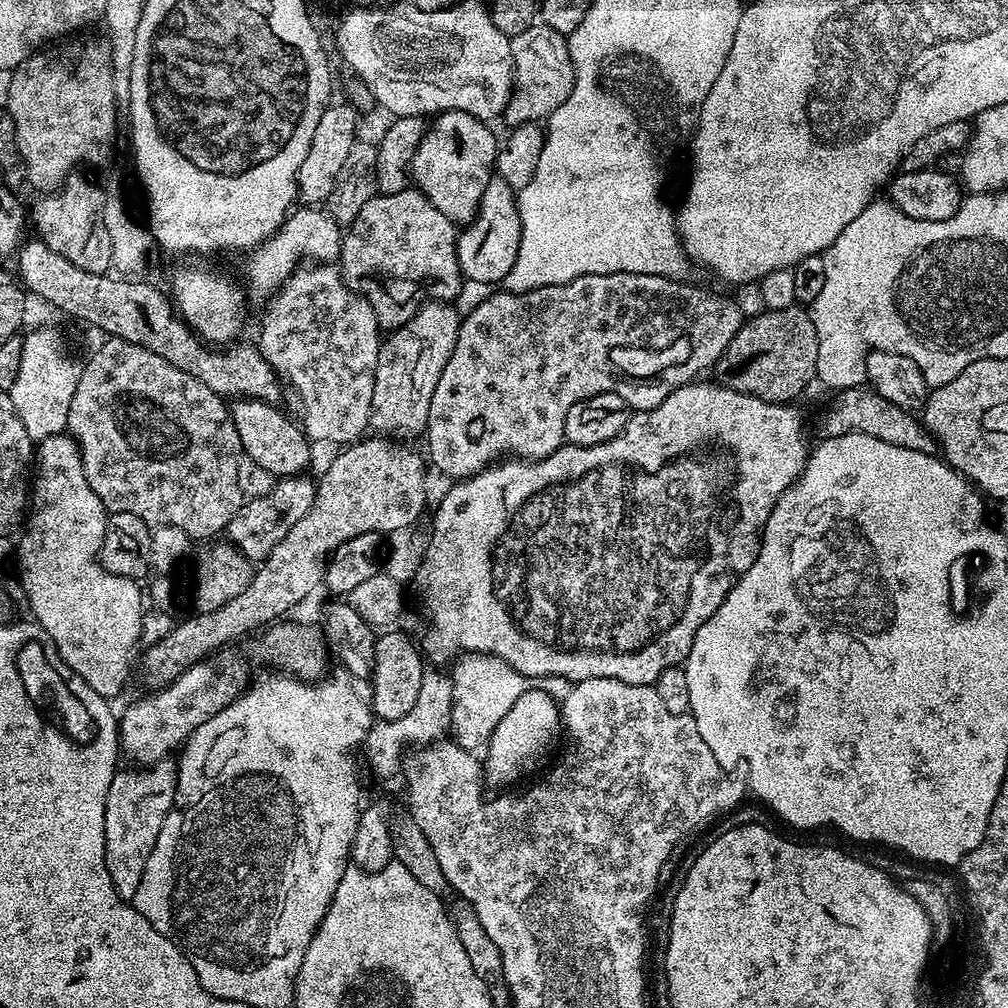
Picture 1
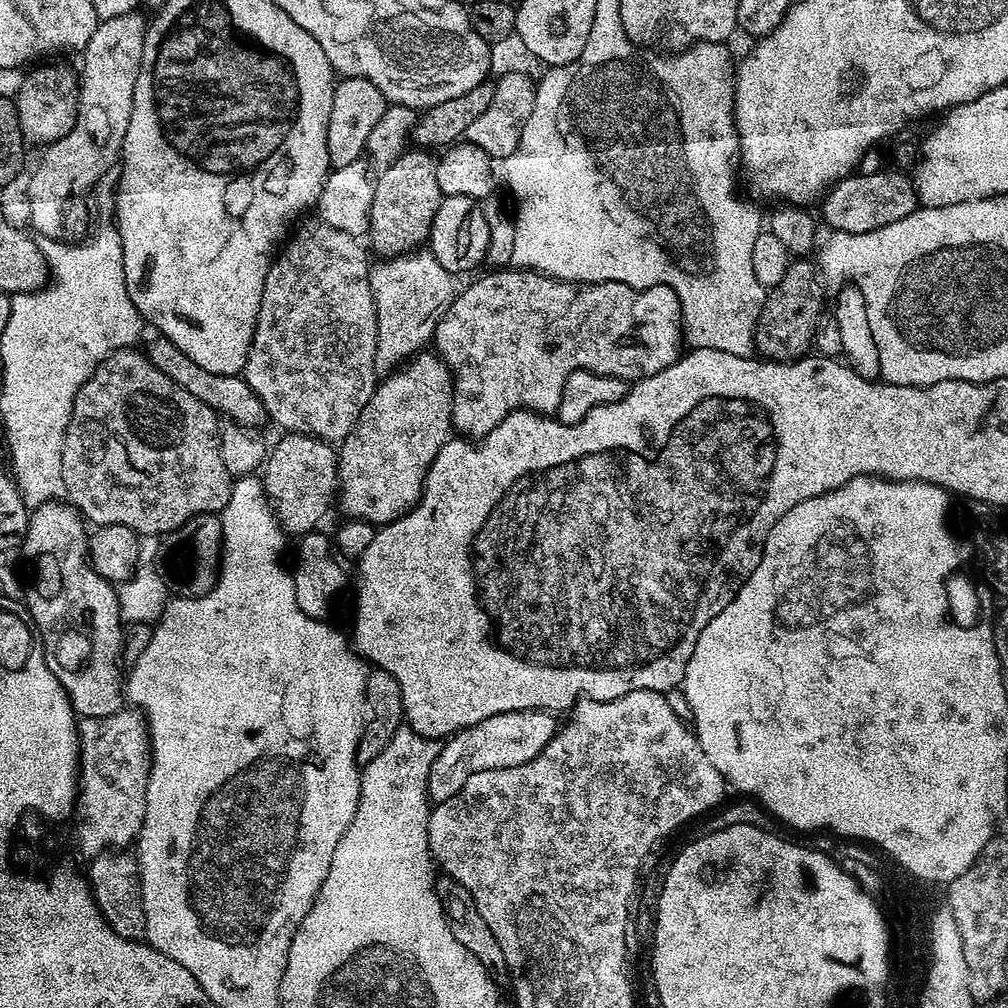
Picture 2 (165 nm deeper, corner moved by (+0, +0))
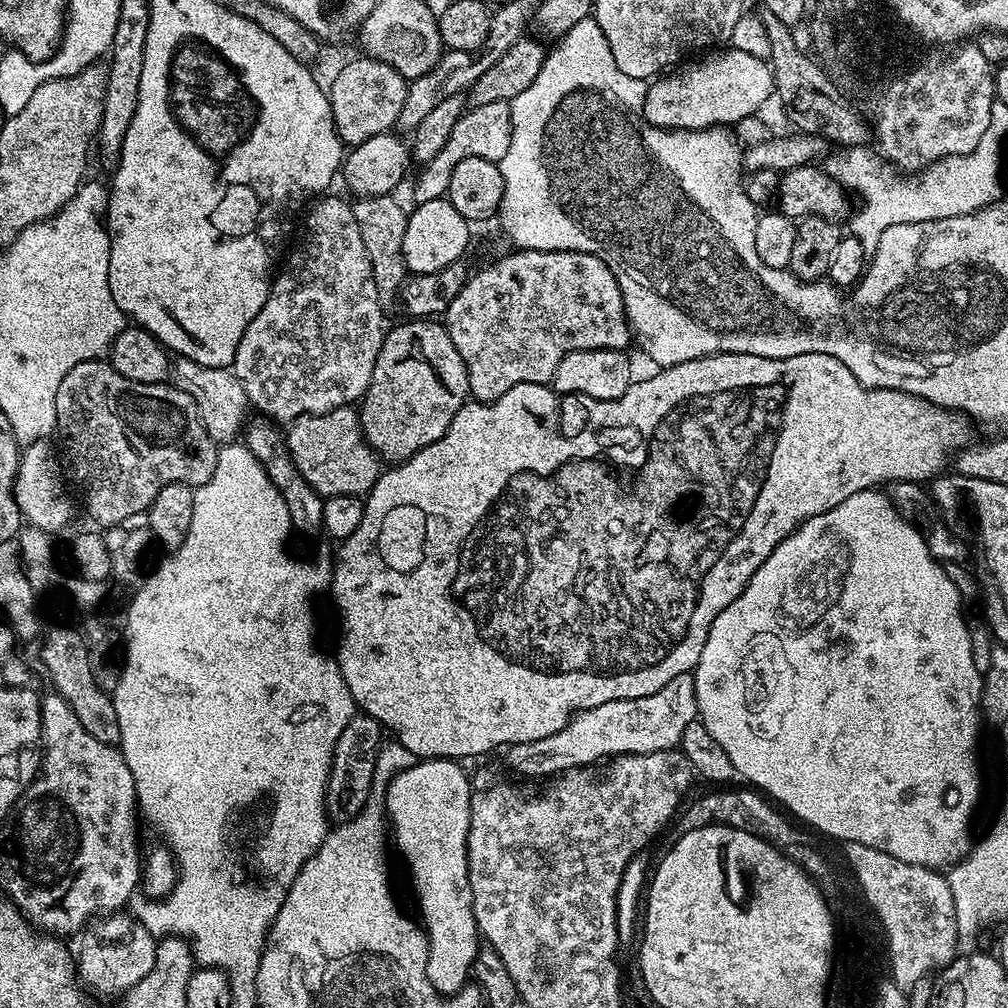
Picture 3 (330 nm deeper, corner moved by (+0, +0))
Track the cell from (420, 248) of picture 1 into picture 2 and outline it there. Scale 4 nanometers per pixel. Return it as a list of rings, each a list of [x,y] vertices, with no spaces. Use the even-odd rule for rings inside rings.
[[[413,147],[405,150],[394,166],[386,166],[375,177],[368,227],[373,253],[381,252],[379,255],[384,258],[400,256],[419,249],[431,237],[434,214],[438,214],[442,199],[436,162],[437,157],[431,151]]]

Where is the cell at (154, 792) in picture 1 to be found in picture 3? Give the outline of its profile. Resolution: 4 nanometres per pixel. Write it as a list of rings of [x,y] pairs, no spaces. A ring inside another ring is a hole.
[[[117,910],[103,918],[93,919],[79,937],[78,976],[89,993],[97,992],[100,996],[119,998],[158,967],[157,937],[135,915],[128,913],[127,916],[126,913]]]

